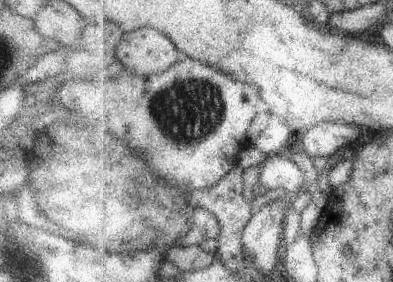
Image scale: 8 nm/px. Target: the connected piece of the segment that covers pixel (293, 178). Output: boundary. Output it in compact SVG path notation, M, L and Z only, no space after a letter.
M290 150L269 154L262 163L261 184L266 189L284 188L291 194L306 185L302 168L292 160Z

